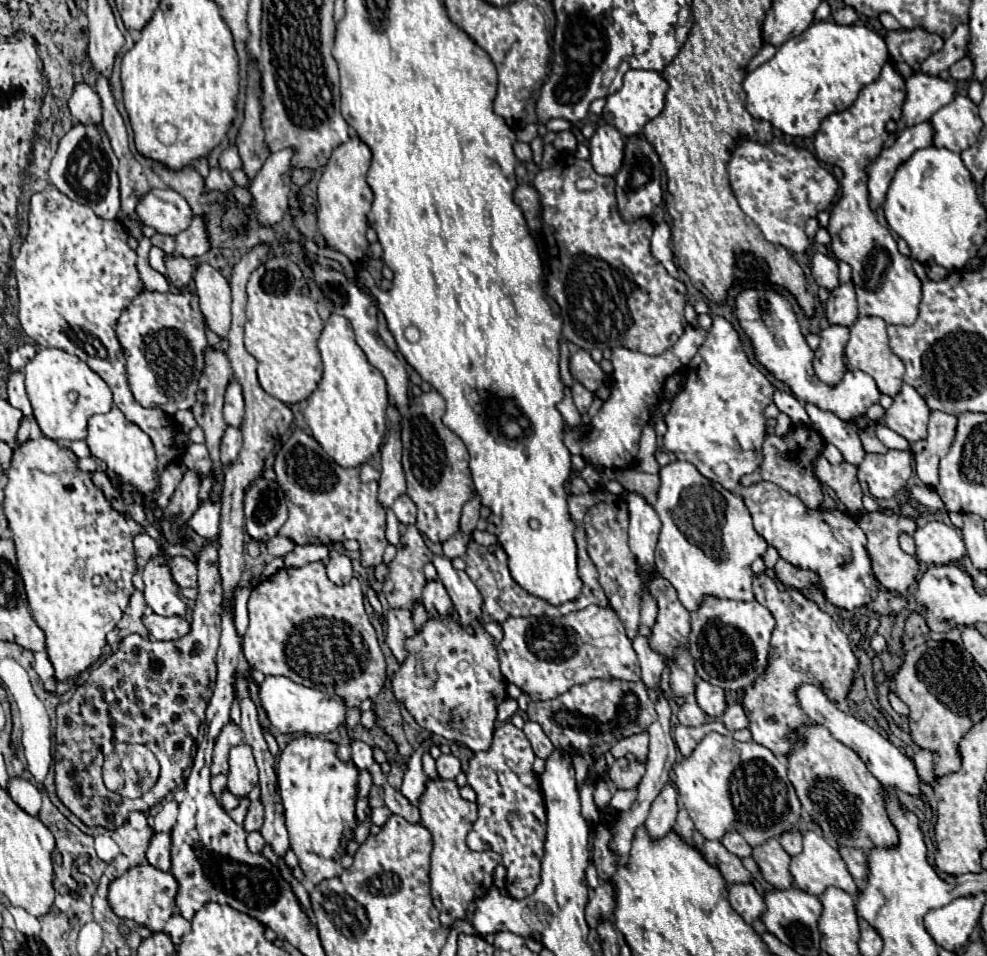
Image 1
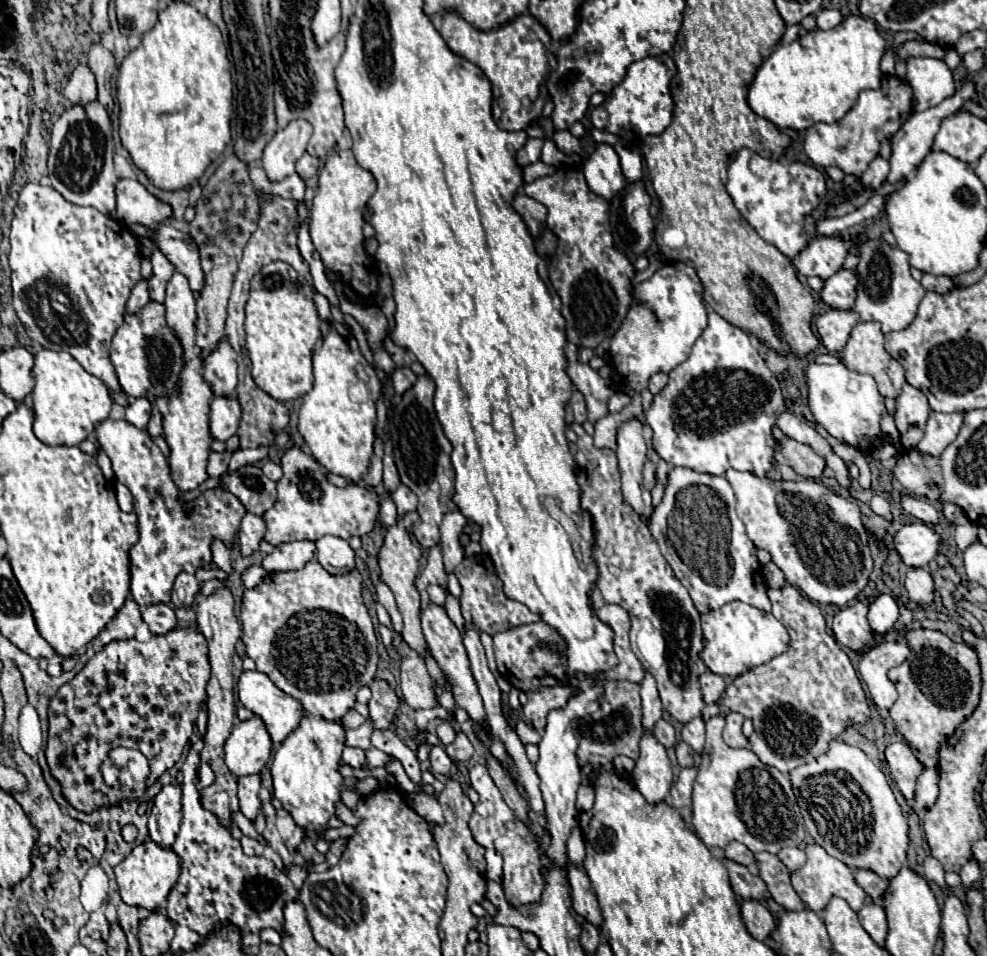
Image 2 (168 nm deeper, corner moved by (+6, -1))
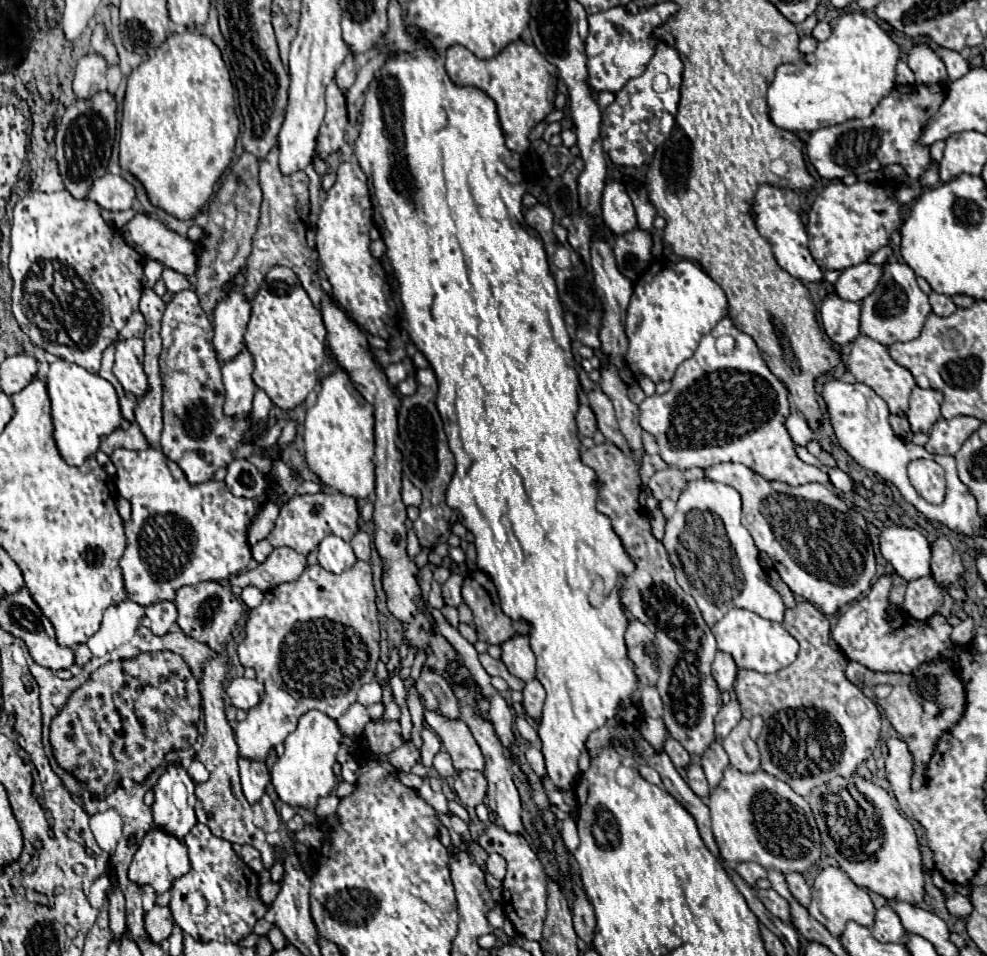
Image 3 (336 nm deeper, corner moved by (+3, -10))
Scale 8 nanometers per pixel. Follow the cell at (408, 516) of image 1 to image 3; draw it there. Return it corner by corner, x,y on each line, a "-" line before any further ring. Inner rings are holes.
407,476
403,478
401,496
403,496
403,502
405,502
407,506
419,506
419,504
421,504
421,492
419,492
419,488
417,488

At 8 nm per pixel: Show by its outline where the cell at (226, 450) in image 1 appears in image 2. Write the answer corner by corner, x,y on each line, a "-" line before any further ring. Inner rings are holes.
214,397
210,401
210,421
208,421
208,431
212,439
218,441
228,441
240,423
240,405
236,399
226,399
226,397

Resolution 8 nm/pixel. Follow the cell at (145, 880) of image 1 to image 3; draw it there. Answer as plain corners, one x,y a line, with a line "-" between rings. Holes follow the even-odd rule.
153,828
143,836
143,842
139,844
139,848
133,856
133,862
129,866
129,878
141,886
151,884
157,894
167,892
171,888
173,880
177,880
179,876
183,876
187,872
189,872
189,856
187,856
185,842
171,836
163,828

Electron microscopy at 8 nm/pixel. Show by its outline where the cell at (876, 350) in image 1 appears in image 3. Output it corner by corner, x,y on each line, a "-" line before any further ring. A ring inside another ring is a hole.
857,336
853,340
853,348
851,348
851,354
849,354
849,360
847,360
847,370
857,378
857,382
861,384
867,384
869,388
873,388
889,406
889,412
891,414
897,414
897,416
903,416
909,408
909,394
911,390
917,386
915,384
915,378
911,376
911,372
903,366
899,366
887,352
887,346
871,340
869,336

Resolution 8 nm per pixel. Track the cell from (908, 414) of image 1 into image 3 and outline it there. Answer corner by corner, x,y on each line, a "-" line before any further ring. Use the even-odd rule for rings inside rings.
915,386
911,392
911,404
909,404
909,424
913,432
931,432
931,426
941,416
941,404
943,396
935,388
919,388

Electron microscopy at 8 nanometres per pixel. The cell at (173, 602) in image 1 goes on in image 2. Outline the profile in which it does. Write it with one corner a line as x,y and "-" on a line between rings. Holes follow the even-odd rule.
104,419
104,421
100,421
96,425
96,439
98,439
102,451
110,457
116,479
130,489
130,493
134,495
134,501
136,501
140,539
130,549
130,579
132,579
130,591
132,591
132,597
142,607
148,607
148,605
154,605
154,603
170,603
172,583
174,583
176,575
180,571
194,573
198,567
210,565
212,563
212,555
210,555
212,539
218,537
226,545
230,545
232,539
234,539
234,533
240,527
242,517
246,515
246,509
242,507
242,503
232,493
228,493
224,489
210,489
202,497
198,497
196,501
178,503
180,491
174,487
174,483
170,479
170,469
168,469
166,457
160,453
158,445
150,439
150,435
146,431
134,427
126,419
-
186,505
190,505
194,513
186,515
184,513

